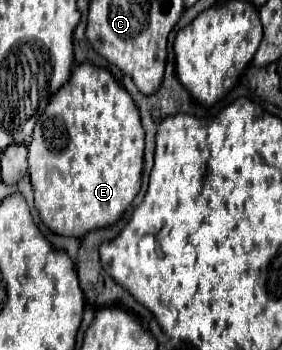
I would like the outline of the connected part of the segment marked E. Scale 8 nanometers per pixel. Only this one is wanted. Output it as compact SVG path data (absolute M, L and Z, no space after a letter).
M89 63L77 65L67 85L63 85L63 89L51 97L29 143L29 177L35 191L35 209L39 211L39 217L47 229L55 235L81 239L93 229L103 229L117 223L141 189L145 149L143 137L139 111L135 109L131 95L115 83L111 73L105 69L95 69Z

